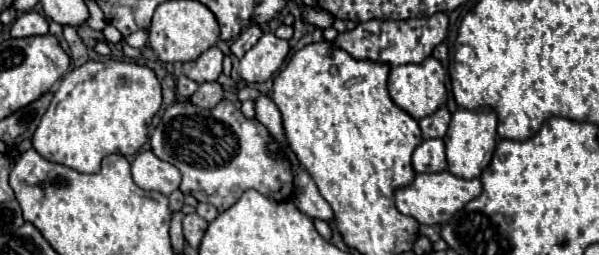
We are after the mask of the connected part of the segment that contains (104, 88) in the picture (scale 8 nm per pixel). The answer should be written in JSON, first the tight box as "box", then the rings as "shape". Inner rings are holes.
{"box":[34,61,162,173],"shape":[[[88,61],[58,83],[34,137],[34,149],[48,161],[80,173],[100,171],[106,155],[134,155],[148,139],[148,125],[162,105],[162,87],[146,65],[126,61]]]}

